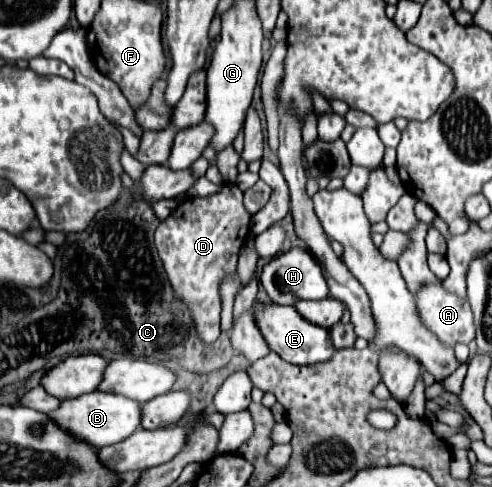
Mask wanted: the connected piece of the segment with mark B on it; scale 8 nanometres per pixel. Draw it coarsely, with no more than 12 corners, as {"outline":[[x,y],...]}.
{"outline":[[92,391],[52,411],[96,447],[140,429],[142,403]]}

